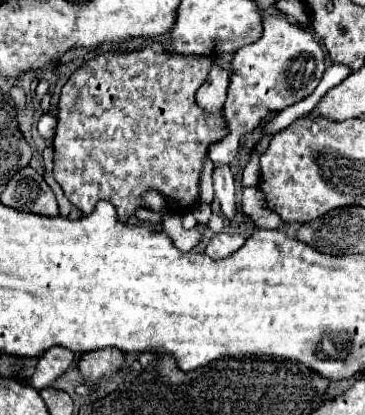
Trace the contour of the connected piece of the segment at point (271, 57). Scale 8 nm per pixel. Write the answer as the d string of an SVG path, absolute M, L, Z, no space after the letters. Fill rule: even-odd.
M267 16L263 20L263 36L235 52L231 70L227 102L223 108L225 120L229 122L229 134L209 148L209 160L215 166L231 166L245 134L253 132L265 116L297 104L317 88L325 72L325 54L315 36L303 26L291 24L285 16Z

